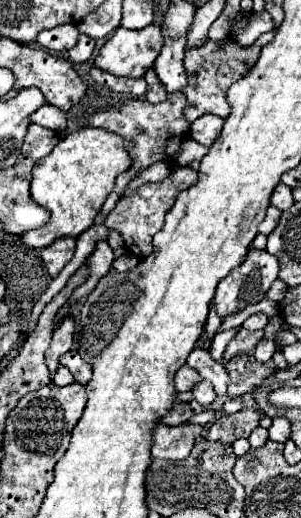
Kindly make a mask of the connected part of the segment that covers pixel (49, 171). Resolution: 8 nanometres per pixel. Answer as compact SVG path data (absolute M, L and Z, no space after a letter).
M78 129L64 137L50 155L40 159L32 169L32 199L50 211L50 221L40 229L22 233L20 241L32 249L48 247L58 237L78 237L98 215L104 199L114 187L116 175L130 167L124 137L104 129Z

